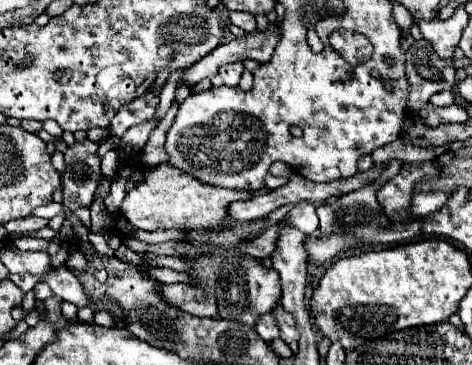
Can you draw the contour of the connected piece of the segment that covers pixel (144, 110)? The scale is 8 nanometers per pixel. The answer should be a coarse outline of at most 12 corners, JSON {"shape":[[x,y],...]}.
{"shape":[[158,94],[134,98],[108,126],[122,138],[128,128],[156,120]]}

